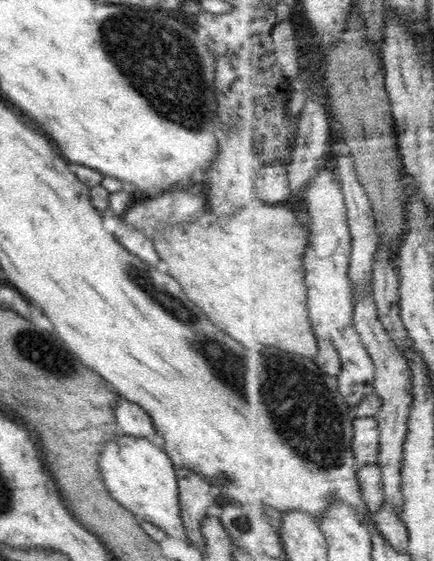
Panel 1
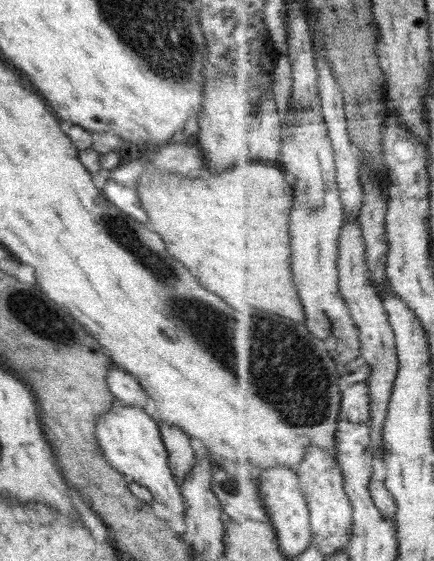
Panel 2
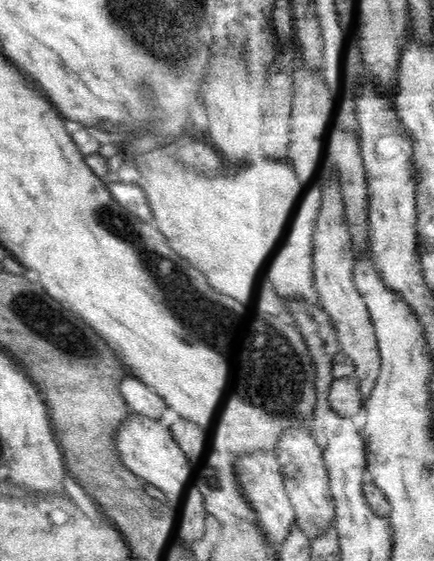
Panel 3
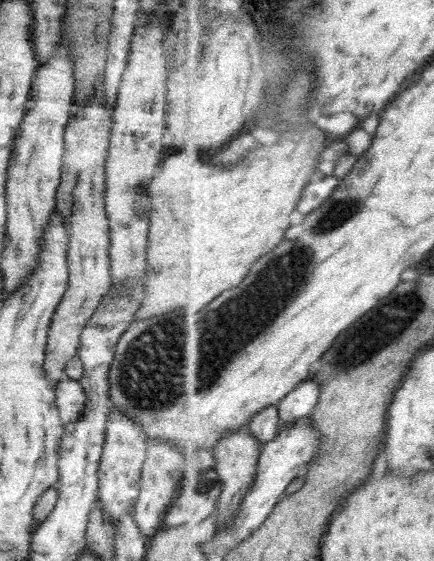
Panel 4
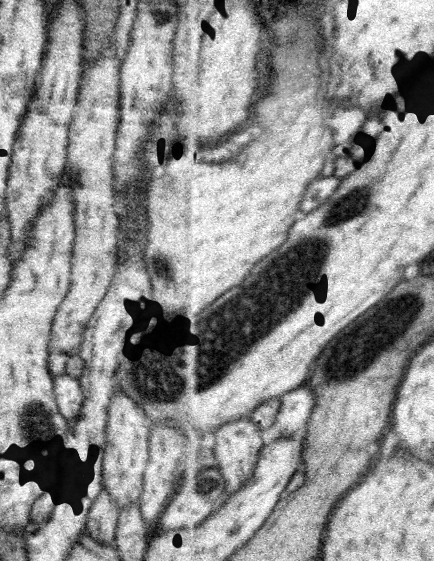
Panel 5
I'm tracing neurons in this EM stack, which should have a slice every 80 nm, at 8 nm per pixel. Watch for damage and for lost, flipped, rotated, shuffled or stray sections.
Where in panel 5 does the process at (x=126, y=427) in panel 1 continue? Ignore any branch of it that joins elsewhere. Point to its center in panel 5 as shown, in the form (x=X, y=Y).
(x=292, y=418)

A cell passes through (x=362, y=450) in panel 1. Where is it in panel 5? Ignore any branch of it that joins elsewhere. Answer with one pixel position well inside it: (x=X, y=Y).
(x=67, y=394)

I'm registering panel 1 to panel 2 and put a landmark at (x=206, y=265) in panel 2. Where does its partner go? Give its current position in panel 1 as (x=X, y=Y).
(x=214, y=302)

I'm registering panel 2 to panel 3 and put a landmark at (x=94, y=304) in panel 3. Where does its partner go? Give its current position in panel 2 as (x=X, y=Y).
(x=87, y=302)

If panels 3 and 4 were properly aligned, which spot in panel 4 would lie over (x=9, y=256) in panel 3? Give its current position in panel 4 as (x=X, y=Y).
(x=429, y=255)

